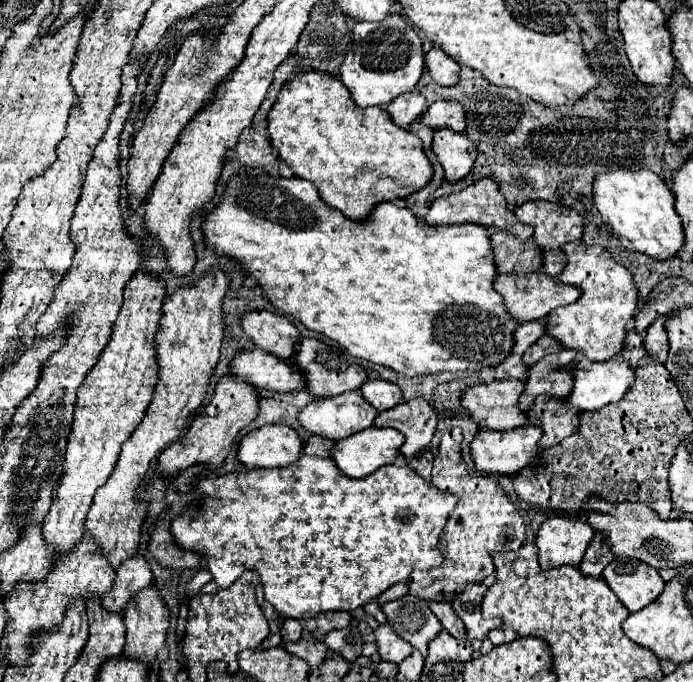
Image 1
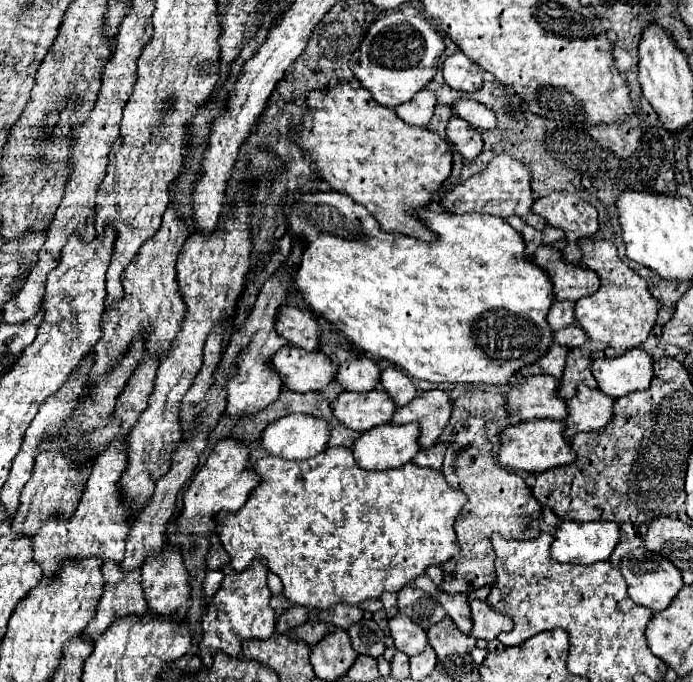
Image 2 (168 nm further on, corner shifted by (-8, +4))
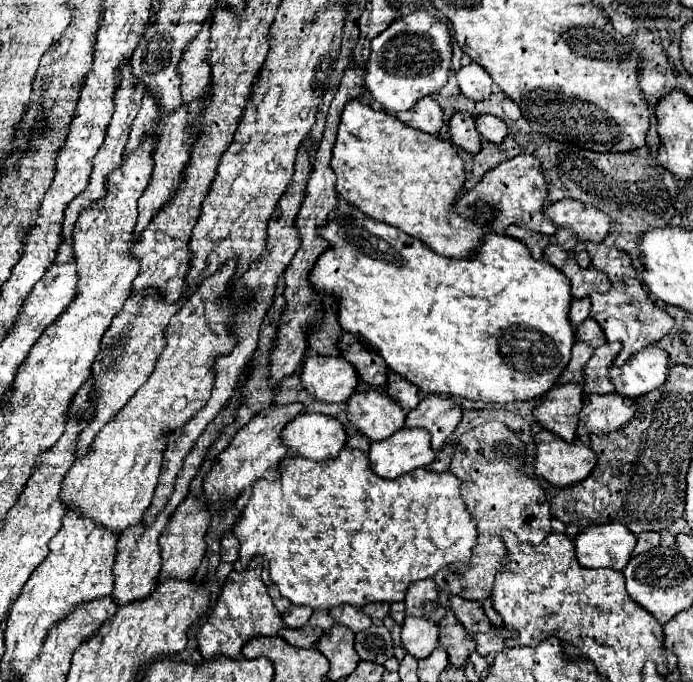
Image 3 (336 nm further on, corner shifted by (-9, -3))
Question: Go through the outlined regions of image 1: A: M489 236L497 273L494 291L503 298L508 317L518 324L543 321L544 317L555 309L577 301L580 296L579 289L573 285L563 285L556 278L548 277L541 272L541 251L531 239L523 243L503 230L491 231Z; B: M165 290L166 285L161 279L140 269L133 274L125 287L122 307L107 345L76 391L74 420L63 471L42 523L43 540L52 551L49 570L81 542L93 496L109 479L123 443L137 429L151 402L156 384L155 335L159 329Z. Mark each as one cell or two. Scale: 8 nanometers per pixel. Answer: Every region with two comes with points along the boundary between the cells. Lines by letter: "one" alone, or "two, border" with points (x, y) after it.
A: two, border (540, 270), (525, 275), (513, 273), (497, 274)
B: one

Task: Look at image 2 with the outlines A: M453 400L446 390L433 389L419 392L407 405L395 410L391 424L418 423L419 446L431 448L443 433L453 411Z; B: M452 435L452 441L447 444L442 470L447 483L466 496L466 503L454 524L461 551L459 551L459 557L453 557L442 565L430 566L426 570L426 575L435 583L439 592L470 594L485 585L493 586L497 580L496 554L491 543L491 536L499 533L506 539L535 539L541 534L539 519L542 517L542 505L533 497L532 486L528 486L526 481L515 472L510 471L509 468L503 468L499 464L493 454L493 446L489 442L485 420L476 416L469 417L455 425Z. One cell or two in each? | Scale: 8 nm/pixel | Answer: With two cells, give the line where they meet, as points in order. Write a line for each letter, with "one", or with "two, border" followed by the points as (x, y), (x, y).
A: one
B: one

